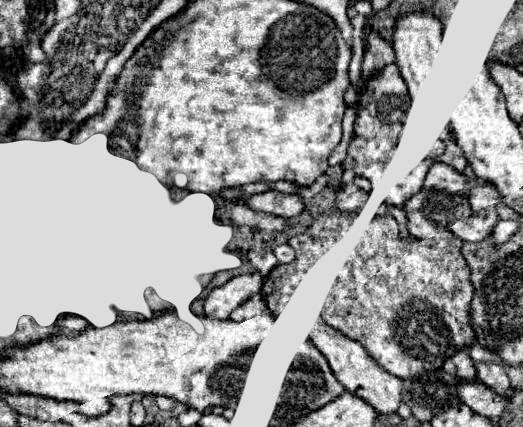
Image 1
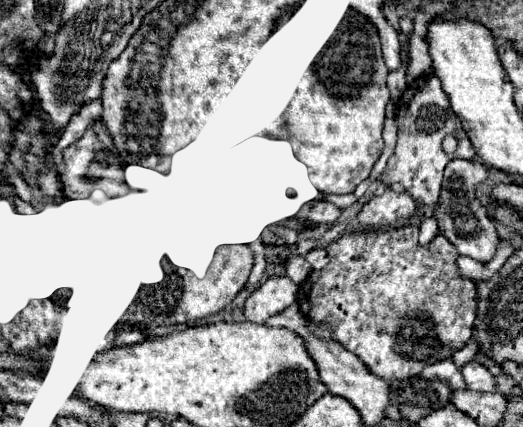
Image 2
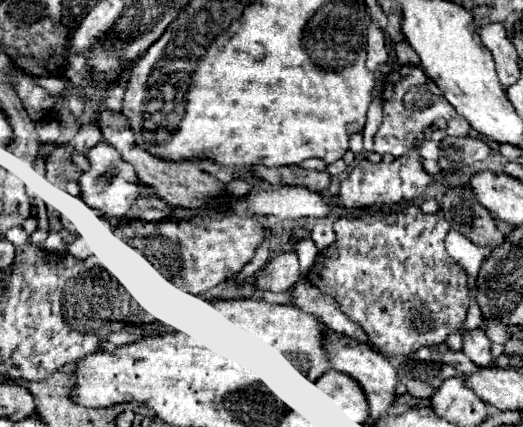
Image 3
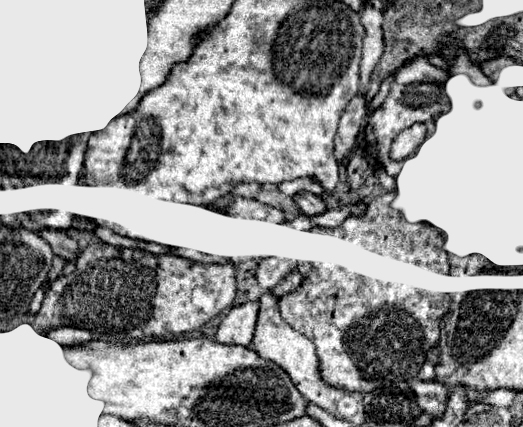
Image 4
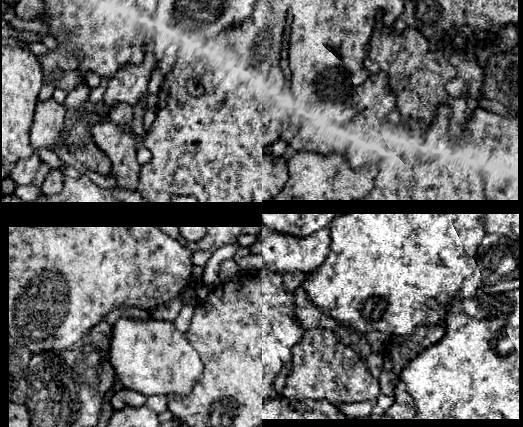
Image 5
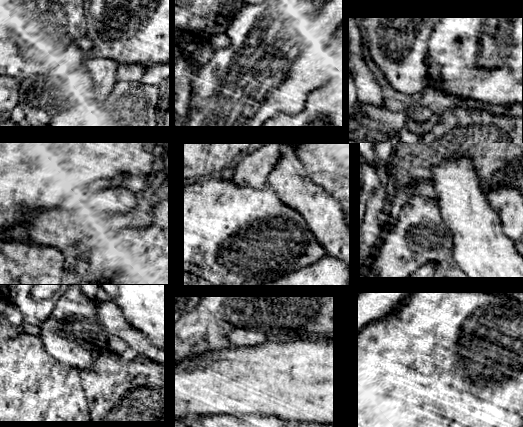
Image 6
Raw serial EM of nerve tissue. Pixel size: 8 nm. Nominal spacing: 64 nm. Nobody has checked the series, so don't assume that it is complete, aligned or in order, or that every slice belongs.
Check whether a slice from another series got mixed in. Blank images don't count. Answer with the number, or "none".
5

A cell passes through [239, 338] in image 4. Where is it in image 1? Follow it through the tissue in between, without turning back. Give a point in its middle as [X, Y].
[220, 303]

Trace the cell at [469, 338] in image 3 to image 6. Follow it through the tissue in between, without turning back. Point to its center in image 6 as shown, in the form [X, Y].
[105, 73]

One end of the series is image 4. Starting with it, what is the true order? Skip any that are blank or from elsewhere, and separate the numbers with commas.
4, 6, 1, 2, 3

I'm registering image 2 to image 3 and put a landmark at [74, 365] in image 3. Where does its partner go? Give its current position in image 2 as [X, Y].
[98, 363]

